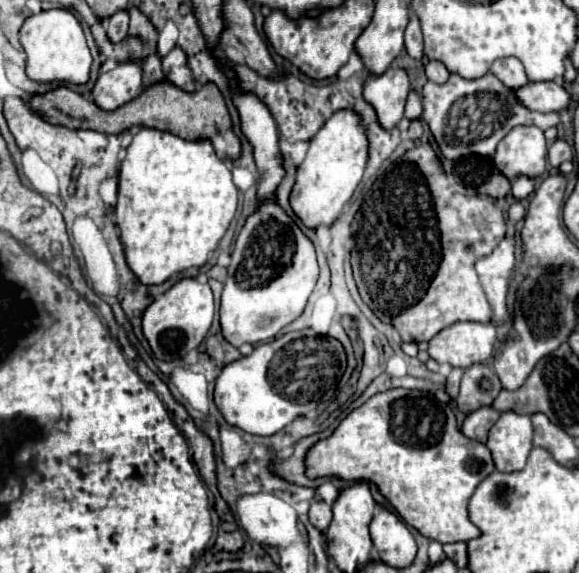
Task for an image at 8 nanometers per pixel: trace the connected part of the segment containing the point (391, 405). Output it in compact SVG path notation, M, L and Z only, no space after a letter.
M391 388L371 396L363 406L349 412L329 438L315 442L305 456L305 476L311 480L333 476L349 482L373 482L409 526L441 544L467 542L481 534L467 516L467 502L477 484L493 470L495 466L487 446L461 434L455 414L445 402L439 402L427 392L405 388Z

